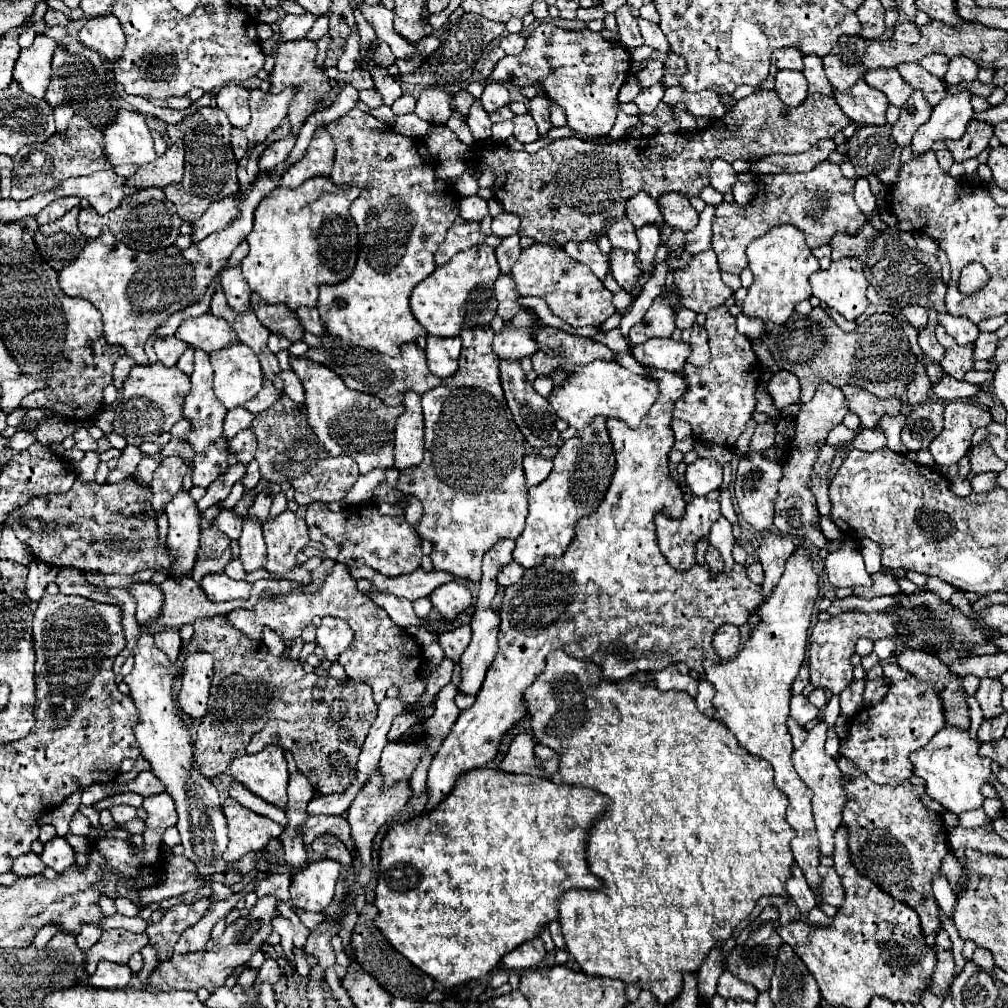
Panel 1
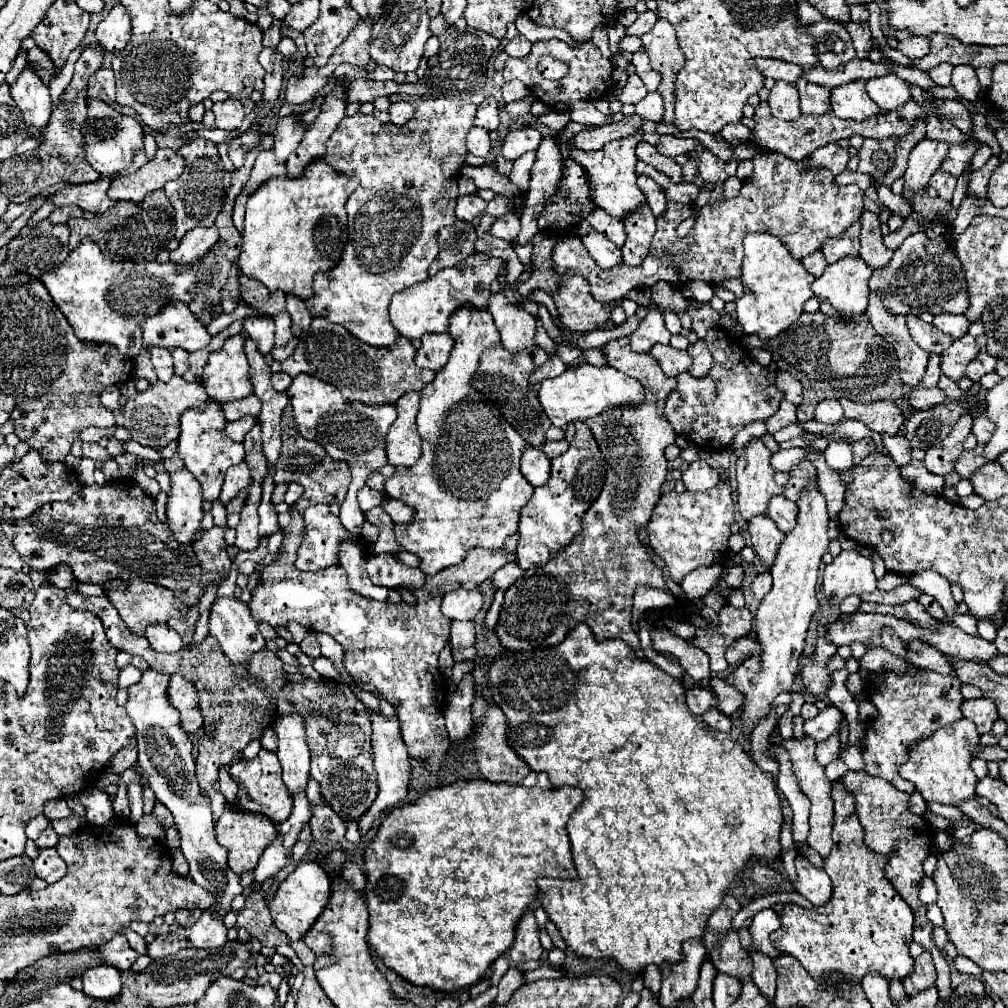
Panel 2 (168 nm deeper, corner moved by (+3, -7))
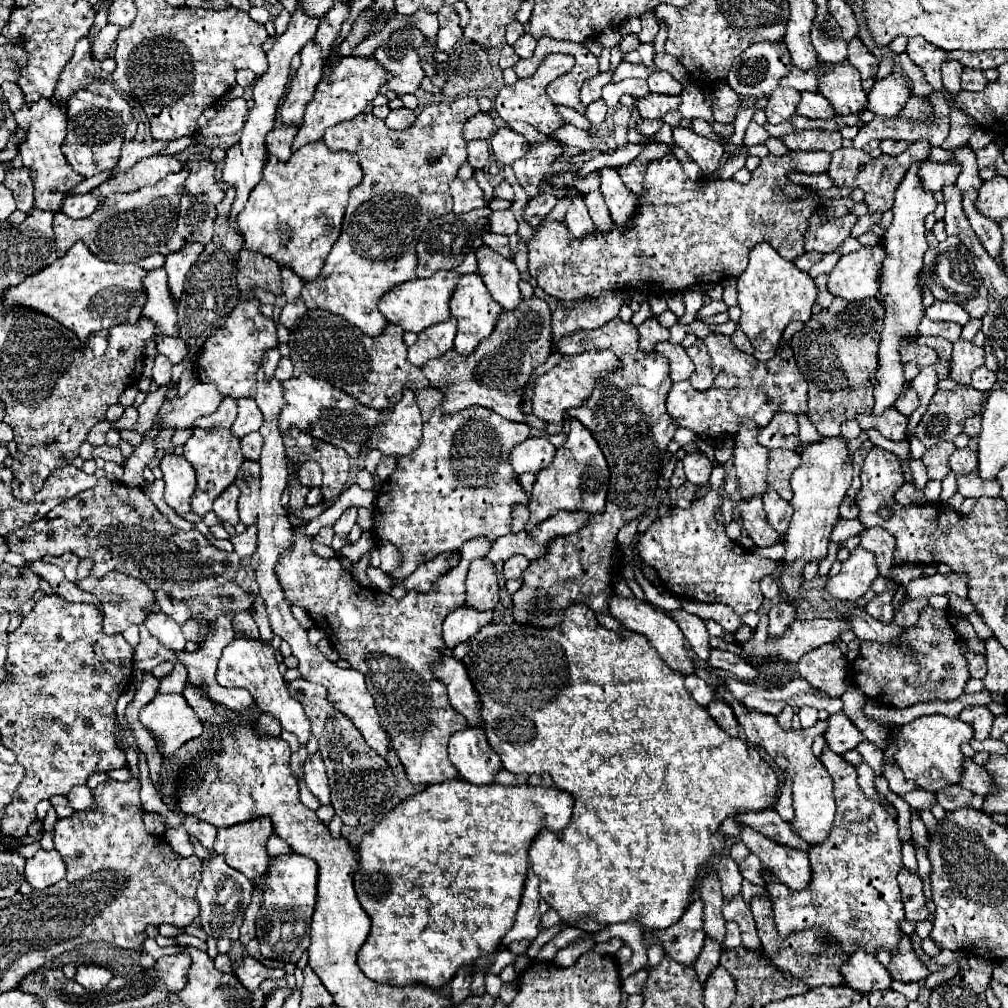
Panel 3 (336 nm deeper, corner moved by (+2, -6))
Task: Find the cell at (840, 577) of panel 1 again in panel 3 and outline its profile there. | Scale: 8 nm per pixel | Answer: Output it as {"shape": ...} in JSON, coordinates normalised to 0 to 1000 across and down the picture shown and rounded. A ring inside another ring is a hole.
{"shape":[[[850,542],[840,558],[836,558],[834,567],[828,573],[820,573],[818,585],[822,591],[834,595],[834,597],[848,597],[852,591],[856,591],[864,577],[872,571],[868,550]]]}

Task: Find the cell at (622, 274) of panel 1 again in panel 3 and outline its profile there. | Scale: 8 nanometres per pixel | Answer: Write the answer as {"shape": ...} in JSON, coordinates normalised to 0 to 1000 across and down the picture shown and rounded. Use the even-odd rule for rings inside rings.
{"shape":[[[570,192],[566,196],[566,204],[563,206],[563,212],[561,212],[561,224],[574,236],[582,230],[586,230],[586,226],[590,226],[584,210],[582,210],[582,204],[578,200],[578,194],[576,192]]]}

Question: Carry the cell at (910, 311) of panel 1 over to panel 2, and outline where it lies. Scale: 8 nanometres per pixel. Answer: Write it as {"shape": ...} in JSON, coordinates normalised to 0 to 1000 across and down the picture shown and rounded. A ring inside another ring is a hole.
{"shape":[[[899,313],[899,320],[901,320],[905,336],[921,350],[935,352],[937,346],[940,346],[940,342],[944,342],[944,334],[933,330],[933,326],[929,326],[929,322],[917,320],[911,313]]]}

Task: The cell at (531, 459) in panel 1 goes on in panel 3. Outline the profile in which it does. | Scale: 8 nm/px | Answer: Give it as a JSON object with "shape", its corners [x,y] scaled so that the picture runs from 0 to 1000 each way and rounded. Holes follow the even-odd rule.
{"shape":[[[523,435],[507,448],[507,462],[513,470],[529,468],[545,462],[551,452],[551,442],[543,435]]]}

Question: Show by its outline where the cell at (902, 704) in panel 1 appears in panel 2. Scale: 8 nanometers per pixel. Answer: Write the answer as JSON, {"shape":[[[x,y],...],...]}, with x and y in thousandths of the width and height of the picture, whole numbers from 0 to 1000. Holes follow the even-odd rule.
{"shape":[[[867,668],[865,679],[867,686],[863,688],[863,695],[869,699],[871,709],[867,715],[859,717],[857,725],[857,765],[863,771],[873,771],[883,775],[889,783],[905,787],[907,779],[897,775],[891,769],[891,761],[901,755],[903,739],[911,737],[931,723],[954,713],[954,689],[952,689],[952,676],[950,672],[937,672],[933,668],[913,668],[909,672],[903,670],[889,670],[889,668]]]}

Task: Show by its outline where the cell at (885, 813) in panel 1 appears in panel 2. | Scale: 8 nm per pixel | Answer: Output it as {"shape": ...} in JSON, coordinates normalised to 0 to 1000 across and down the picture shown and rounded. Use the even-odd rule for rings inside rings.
{"shape":[[[839,765],[837,771],[833,771],[833,777],[839,781],[841,787],[845,787],[845,791],[849,795],[849,809],[857,820],[857,838],[863,844],[867,844],[879,852],[879,858],[877,858],[879,872],[885,876],[885,880],[893,886],[893,890],[903,898],[903,902],[907,906],[907,934],[915,941],[923,943],[923,947],[927,949],[927,957],[929,957],[929,965],[931,965],[929,981],[933,983],[933,993],[937,995],[940,991],[940,987],[944,985],[942,957],[940,957],[937,945],[927,936],[927,930],[925,930],[927,918],[919,910],[919,898],[911,892],[911,884],[913,884],[915,870],[917,870],[915,856],[925,844],[929,822],[915,809],[907,809],[901,803],[901,797],[903,797],[901,787],[887,783],[877,773],[861,771],[861,767],[857,767],[857,765]]]}

